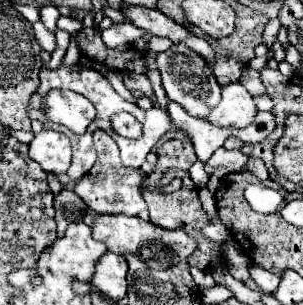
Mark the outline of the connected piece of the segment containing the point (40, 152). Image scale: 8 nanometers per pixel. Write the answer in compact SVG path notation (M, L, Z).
M41 131L29 143L29 157L41 165L43 171L61 175L71 165L71 141L57 131Z

